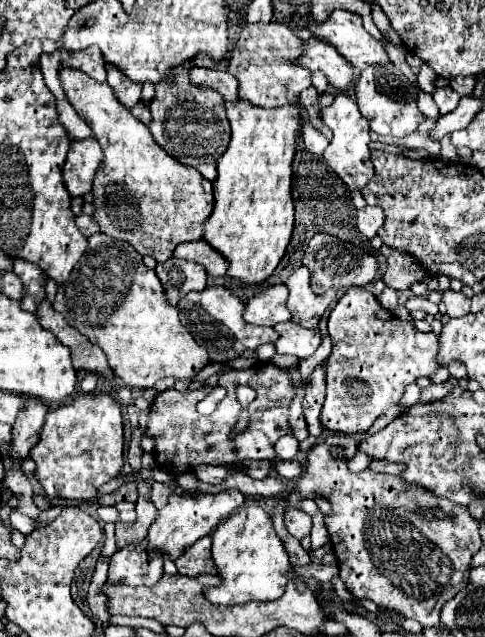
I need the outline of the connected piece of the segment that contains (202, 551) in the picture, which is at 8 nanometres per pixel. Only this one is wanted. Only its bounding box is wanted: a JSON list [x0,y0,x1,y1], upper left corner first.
[175,536,215,576]

